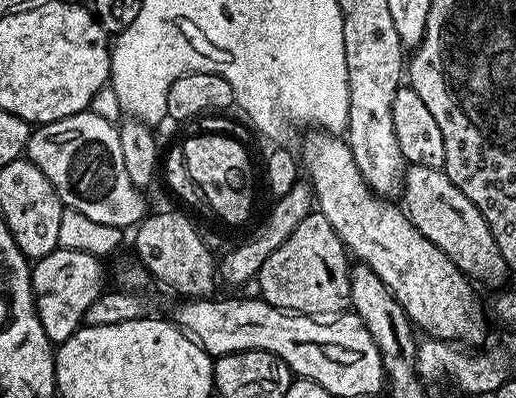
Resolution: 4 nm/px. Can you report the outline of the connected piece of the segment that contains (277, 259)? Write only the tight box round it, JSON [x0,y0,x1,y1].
[257,213,351,317]

